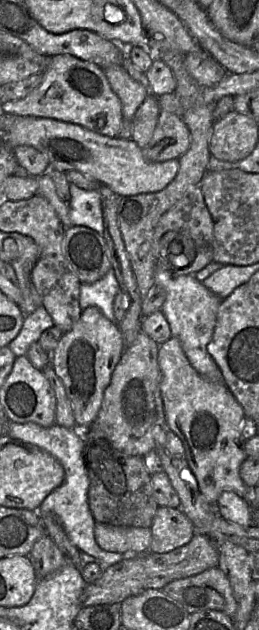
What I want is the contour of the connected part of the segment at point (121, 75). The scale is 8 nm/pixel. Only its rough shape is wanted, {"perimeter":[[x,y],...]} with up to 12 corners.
{"perimeter":[[123,67],[104,69],[122,103],[122,114],[132,120],[149,96],[147,87]]}

